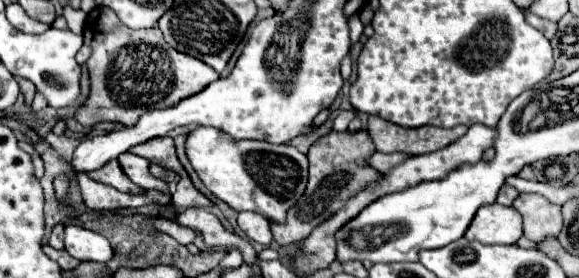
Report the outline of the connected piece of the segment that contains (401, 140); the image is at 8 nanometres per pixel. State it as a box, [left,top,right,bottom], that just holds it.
[368,116,466,154]

